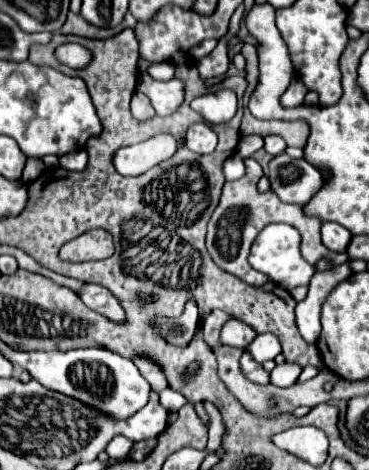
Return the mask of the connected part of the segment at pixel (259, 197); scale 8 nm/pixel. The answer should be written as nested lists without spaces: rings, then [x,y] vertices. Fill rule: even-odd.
[[[245,159],[245,175],[237,181],[229,181],[225,183],[223,187],[223,195],[221,195],[221,201],[207,225],[207,251],[211,255],[211,259],[221,267],[225,269],[227,273],[233,273],[237,275],[239,279],[243,279],[245,283],[249,285],[263,285],[269,281],[267,275],[255,271],[247,257],[249,257],[249,249],[251,249],[251,243],[255,241],[255,237],[259,235],[259,231],[263,227],[267,227],[269,223],[287,223],[287,225],[293,225],[303,241],[301,241],[301,255],[303,259],[309,263],[309,265],[317,265],[321,259],[327,259],[333,267],[341,265],[341,263],[347,263],[349,257],[345,253],[335,253],[335,251],[329,251],[323,243],[321,243],[321,235],[319,235],[319,229],[321,229],[321,221],[315,219],[315,217],[305,217],[303,215],[303,207],[301,205],[289,205],[289,203],[281,203],[281,199],[277,199],[277,195],[273,191],[257,191],[257,181],[261,179],[263,175],[263,169],[259,167],[259,163],[255,159]]]

